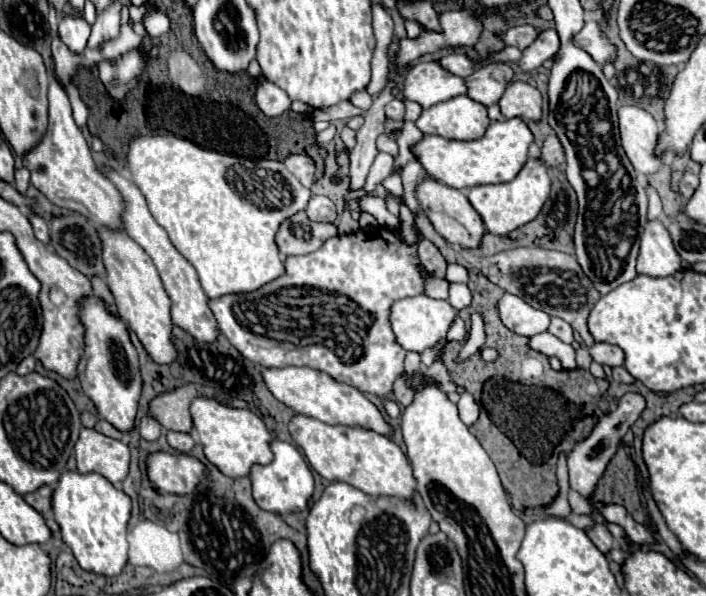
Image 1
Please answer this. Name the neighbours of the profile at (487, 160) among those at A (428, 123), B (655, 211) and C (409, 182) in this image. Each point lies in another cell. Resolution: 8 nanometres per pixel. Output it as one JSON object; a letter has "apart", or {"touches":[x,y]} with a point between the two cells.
{"A":{"touches":[458,139]},"B":"apart","C":{"touches":[421,164]}}

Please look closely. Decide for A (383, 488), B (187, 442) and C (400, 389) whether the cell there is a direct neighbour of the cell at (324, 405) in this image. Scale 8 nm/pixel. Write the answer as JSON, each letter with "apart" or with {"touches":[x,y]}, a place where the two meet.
{"A":{"touches":[343,425]},"B":"apart","C":"apart"}

